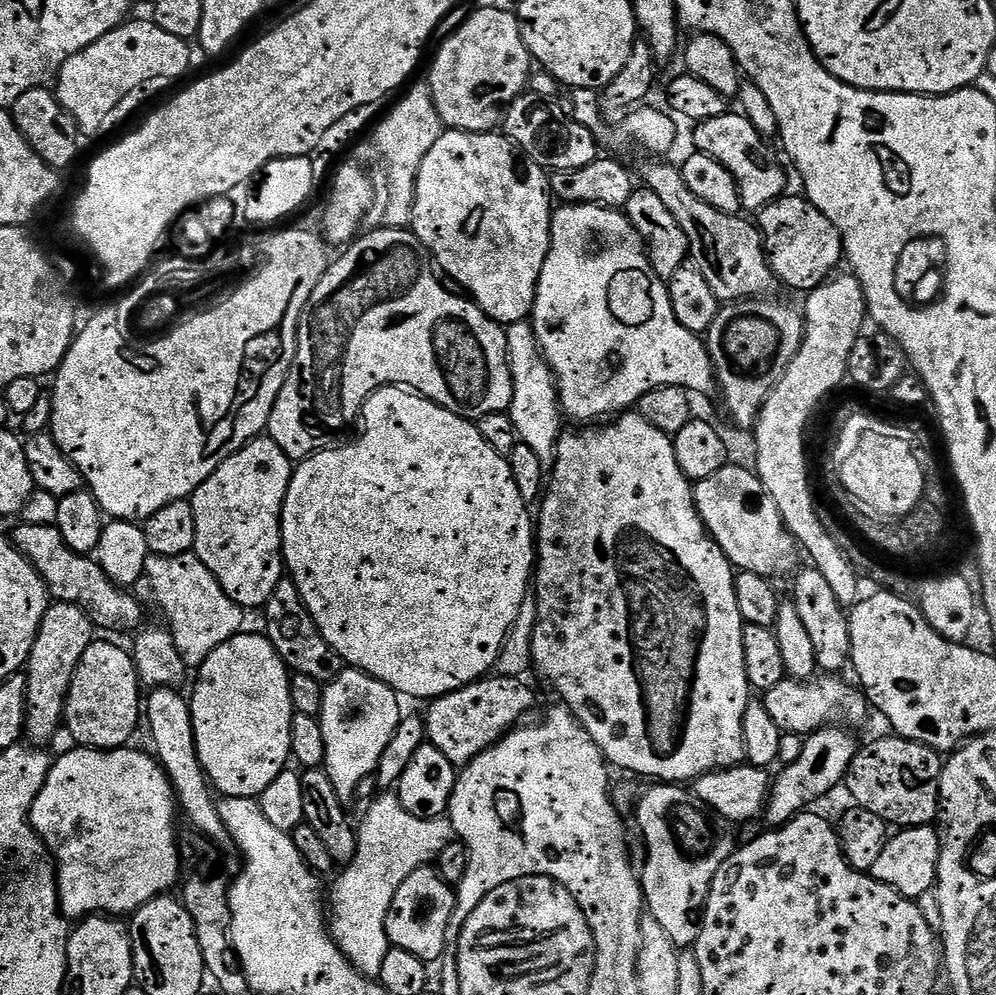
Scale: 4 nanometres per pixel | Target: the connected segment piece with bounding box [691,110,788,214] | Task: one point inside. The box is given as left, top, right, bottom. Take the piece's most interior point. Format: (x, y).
(731, 139)

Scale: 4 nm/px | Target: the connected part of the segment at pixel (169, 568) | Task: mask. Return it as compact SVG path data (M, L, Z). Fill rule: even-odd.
M195 551L183 552L177 556L149 555L144 574L148 575L154 588L155 606L164 611L169 620L174 646L189 669L199 669L206 658L222 642L237 635L245 627L245 609L239 608L222 590L218 578L200 561Z

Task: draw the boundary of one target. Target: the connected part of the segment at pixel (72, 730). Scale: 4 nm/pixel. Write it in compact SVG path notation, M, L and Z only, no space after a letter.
M97 639L82 654L82 662L78 662L72 685L68 691L68 701L64 703L64 719L66 732L76 739L77 745L86 748L122 748L136 732L136 723L142 720L142 683L137 676L135 662L127 647L119 648L116 644L107 644Z

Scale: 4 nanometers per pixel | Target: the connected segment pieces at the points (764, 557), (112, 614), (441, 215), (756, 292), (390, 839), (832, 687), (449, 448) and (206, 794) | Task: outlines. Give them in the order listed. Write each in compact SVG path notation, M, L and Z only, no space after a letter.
M735 462L725 464L718 474L695 481L694 499L702 522L708 527L733 569L753 572L769 578L795 573L798 545L784 526L784 519L770 494L751 467L739 468Z
M18 524L17 528L10 532L11 542L40 573L53 601L78 606L90 617L97 629L105 628L108 632L132 634L145 623L145 605L140 603L131 591L114 583L91 555L70 550L55 524Z
M445 130L440 135L430 154L422 158L422 166L418 170L410 231L420 239L425 249L428 247L429 254L436 259L435 267L445 277L448 275L450 279L457 280L465 288L463 291L489 318L507 326L531 317L536 287L552 241L554 197L545 169L529 163L528 173L520 177L516 173L517 153L512 141L503 134L496 134L492 130Z
M656 158L653 164L644 168L643 183L666 205L666 210L674 214L678 226L688 239L690 259L702 270L706 282L710 282L710 290L722 302L760 298L772 287L777 287L776 275L768 265L768 255L764 252L764 239L760 236L760 229L755 223L743 220L743 215L722 214L722 210L714 210L706 202L698 198L686 186L683 171L672 164L663 164L663 159Z
M384 790L371 801L364 821L356 828L356 853L349 864L343 865L340 877L336 880L332 892L330 888L330 931L332 941L342 950L344 957L357 968L361 974L369 978L379 977L382 961L390 947L386 934L386 918L390 914L390 906L394 902L394 894L398 894L398 886L414 874L414 870L431 865L446 850L446 846L454 843L452 822L447 818L414 818L410 810L402 806L399 795L392 790Z
M824 674L819 677L820 684L816 684L815 679L785 678L782 682L778 682L778 686L763 693L762 702L766 710L770 710L770 718L778 722L781 733L792 733L803 738L835 721L832 720L835 716L845 716L846 719L860 724L867 718L868 712L870 713L870 705L863 691L855 687L852 689L846 681L840 679L844 678L836 674Z
M389 386L387 388L380 388L369 396L368 401L364 403L362 424L363 420L364 433L361 434L360 440L346 445L345 448L329 446L315 452L312 456L306 457L295 465L292 481L286 490L286 498L284 499L282 514L280 515L280 543L284 553L286 572L290 579L298 586L298 594L302 594L302 602L306 606L306 610L314 618L322 638L326 638L326 642L330 642L330 646L341 656L345 665L368 673L375 680L380 680L386 686L393 688L401 697L413 696L416 700L431 702L437 696L445 696L454 690L472 684L475 680L489 675L495 669L496 659L500 656L506 634L510 630L510 626L514 626L514 618L518 618L518 610L522 610L522 602L529 596L530 585L534 580L534 565L538 559L534 543L534 520L533 517L528 517L529 505L522 498L522 494L518 494L518 486L514 482L507 459L498 455L490 446L490 442L486 442L486 438L482 438L482 434L477 430L475 423L471 419L454 414L442 407L441 404L435 404L433 400L428 400L425 396L421 396L403 386Z
M153 687L147 693L146 724L148 720L148 732L152 735L153 746L156 747L154 755L172 783L172 790L176 793L183 815L185 812L192 823L189 825L201 836L208 837L213 844L224 846L224 843L229 843L230 837L216 809L218 800L210 787L208 775L200 765L192 725L192 710L189 701L185 697L183 700L178 693L180 692L175 687Z

